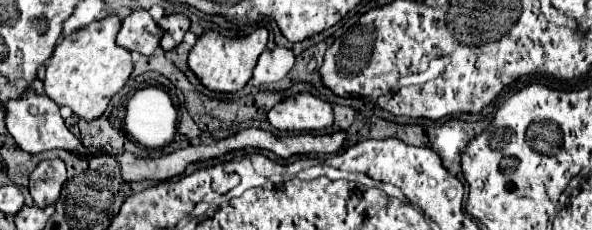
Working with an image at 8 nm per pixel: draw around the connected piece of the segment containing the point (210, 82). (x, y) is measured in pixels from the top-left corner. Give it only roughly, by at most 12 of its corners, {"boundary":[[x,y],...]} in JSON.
{"boundary":[[267,29],[227,39],[207,31],[187,65],[209,91],[237,93]]}

